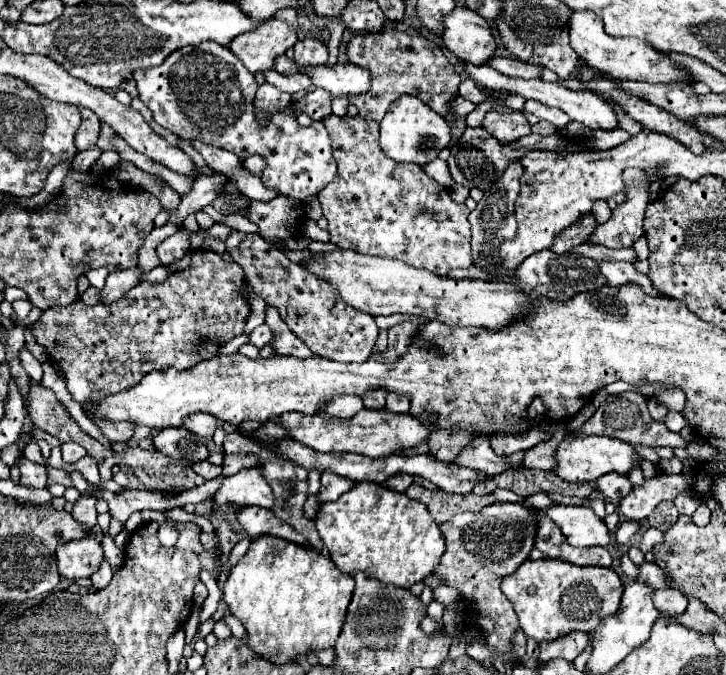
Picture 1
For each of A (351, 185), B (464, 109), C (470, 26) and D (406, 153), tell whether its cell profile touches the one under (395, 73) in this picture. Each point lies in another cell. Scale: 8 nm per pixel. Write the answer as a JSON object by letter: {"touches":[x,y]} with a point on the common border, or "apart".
{"A":{"touches":[368,118]},"B":{"touches":[449,106]},"C":{"touches":[444,48]},"D":{"touches":[421,101]}}

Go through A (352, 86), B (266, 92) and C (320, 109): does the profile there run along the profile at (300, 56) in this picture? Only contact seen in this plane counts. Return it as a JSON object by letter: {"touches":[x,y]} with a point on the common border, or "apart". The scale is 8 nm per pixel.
{"A":{"touches":[313,66]},"B":"apart","C":"apart"}

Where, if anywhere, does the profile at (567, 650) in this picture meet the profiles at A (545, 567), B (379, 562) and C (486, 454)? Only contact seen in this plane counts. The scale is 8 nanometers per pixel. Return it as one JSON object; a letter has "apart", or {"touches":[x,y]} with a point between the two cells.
{"A":{"touches":[564,635]},"B":"apart","C":"apart"}

